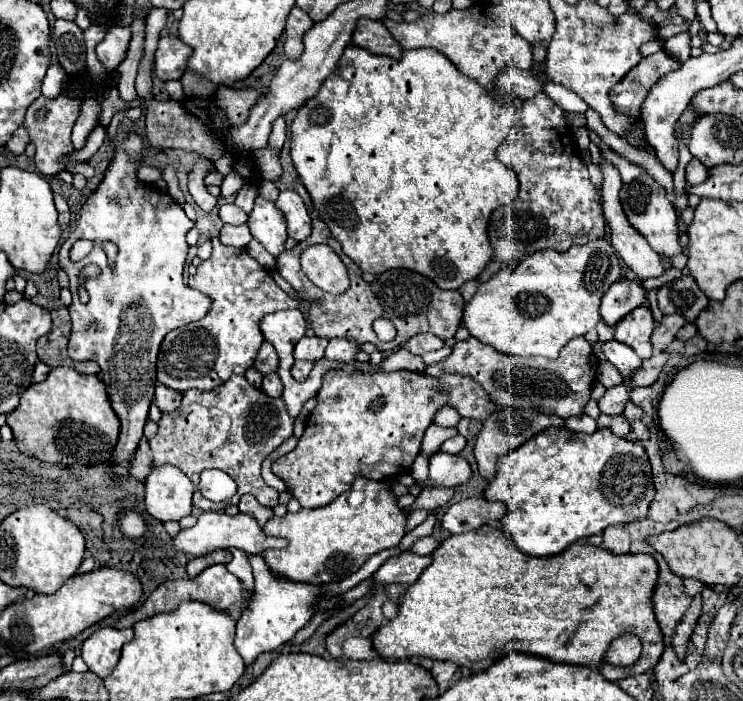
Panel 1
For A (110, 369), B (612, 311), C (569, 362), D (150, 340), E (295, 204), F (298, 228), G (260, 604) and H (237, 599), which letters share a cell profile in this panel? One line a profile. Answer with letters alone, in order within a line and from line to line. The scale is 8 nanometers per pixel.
A D
B
C
E F
G
H

